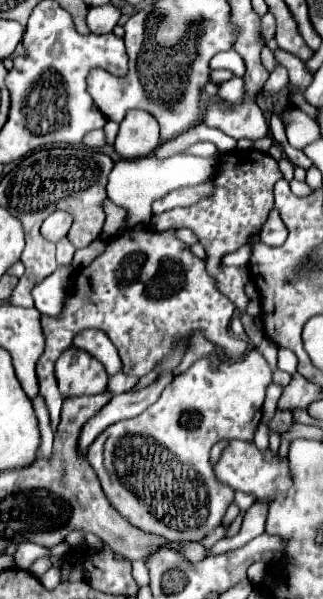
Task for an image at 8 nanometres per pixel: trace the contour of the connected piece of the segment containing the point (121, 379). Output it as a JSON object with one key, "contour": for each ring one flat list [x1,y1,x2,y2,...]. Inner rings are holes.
{"contour":[[122,368,118,370,118,374,112,374,108,378,108,390,110,390,112,396,122,394,122,392,134,388,136,384,138,384,138,380,136,378,130,378,130,374,126,374,126,370,122,370]]}

